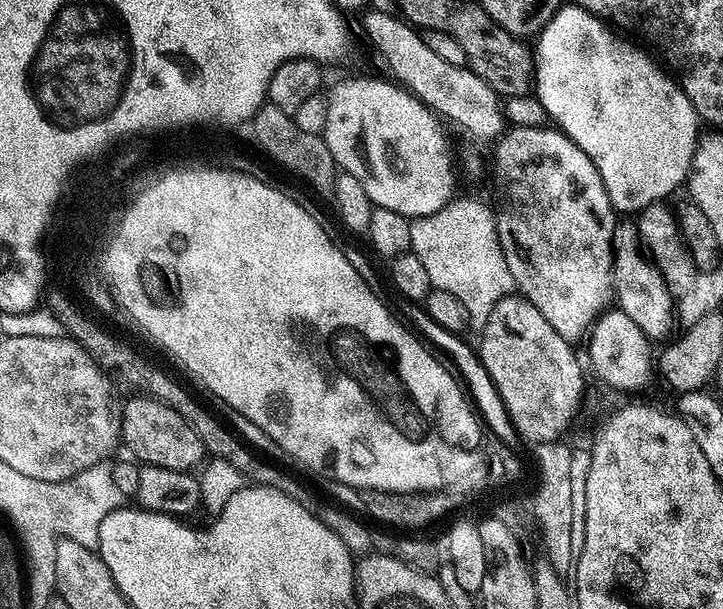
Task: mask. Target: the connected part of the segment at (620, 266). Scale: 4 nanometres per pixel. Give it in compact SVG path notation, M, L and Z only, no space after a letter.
M621 219L614 226L612 238L612 290L615 303L647 334L649 341L657 342L672 328L672 303L674 298L668 291L656 265L642 251L640 235L631 219Z

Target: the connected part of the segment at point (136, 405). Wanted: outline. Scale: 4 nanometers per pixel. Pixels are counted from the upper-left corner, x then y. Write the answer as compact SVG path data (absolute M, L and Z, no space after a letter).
M134 396L126 402L120 418L121 441L139 463L182 472L195 469L205 459L204 443L177 411L152 397Z

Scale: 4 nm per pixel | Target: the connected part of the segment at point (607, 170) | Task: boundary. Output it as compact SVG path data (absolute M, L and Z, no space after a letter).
M568 2L561 6L544 23L543 28L540 29L534 40L536 43L536 48L534 44L534 95L536 99L542 102L545 117L564 135L569 136L578 146L578 150L582 150L582 154L586 154L586 158L590 158L590 162L594 162L594 166L602 178L602 186L606 188L606 194L617 213L639 214L646 206L667 201L669 199L667 196L679 184L681 187L687 181L688 174L692 170L692 159L696 153L698 133L701 131L699 128L702 128L702 124L696 115L690 98L684 93L683 87L675 79L672 81L638 45L631 44L630 41L623 40L622 37L615 36L615 34L620 35L613 31L600 17L586 11L585 8L579 8L576 3Z

